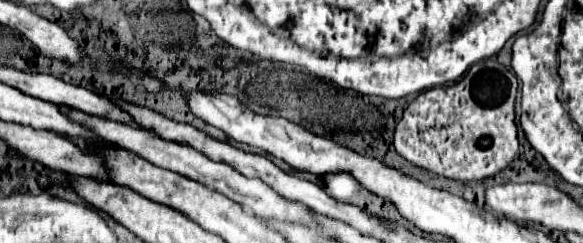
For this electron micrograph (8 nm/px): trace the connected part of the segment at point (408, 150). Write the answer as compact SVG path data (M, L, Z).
M495 58L473 64L457 82L419 94L395 128L397 152L415 166L435 174L471 182L503 170L517 154L515 74Z

